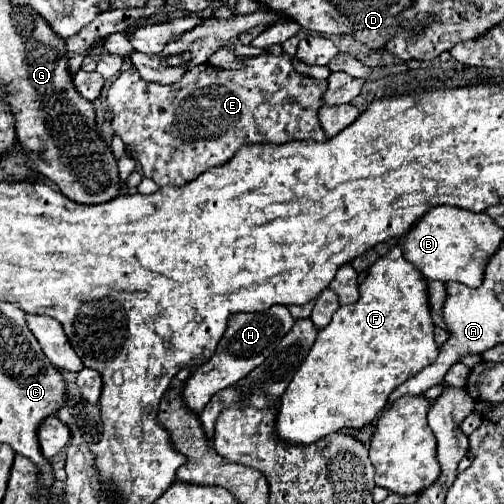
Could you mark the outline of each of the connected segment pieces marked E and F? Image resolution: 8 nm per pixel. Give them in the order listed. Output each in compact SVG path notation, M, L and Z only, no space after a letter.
M270 46L264 54L242 60L242 70L226 70L212 64L190 68L174 84L146 82L136 68L122 72L108 90L108 108L112 112L112 128L132 156L140 162L142 174L158 186L184 186L198 178L206 168L226 164L244 144L286 144L292 140L324 142L326 134L318 120L322 106L322 92L326 80L312 80L296 72L292 58L282 46Z
M396 244L370 268L366 280L360 284L358 302L340 306L332 316L332 322L318 332L302 368L298 368L280 398L274 434L290 444L312 444L342 428L362 428L382 414L390 392L398 384L430 366L436 356L438 346L434 344L434 320L430 316L426 278L404 258L400 246Z

